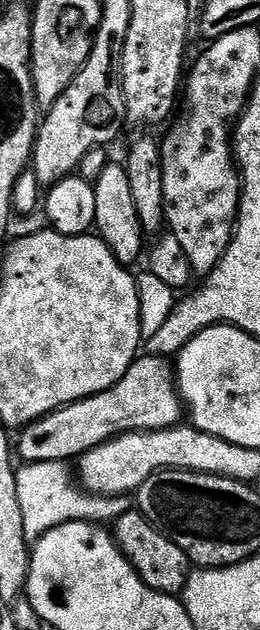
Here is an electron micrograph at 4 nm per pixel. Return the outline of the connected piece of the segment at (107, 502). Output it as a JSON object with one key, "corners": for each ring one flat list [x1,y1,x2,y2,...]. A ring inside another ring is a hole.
{"corners":[[29,462,17,469,18,505,22,508,22,528,30,544,67,522,89,521,88,510,116,512,121,509,119,497,88,493,78,485,73,471,71,474,68,468,62,462]]}

